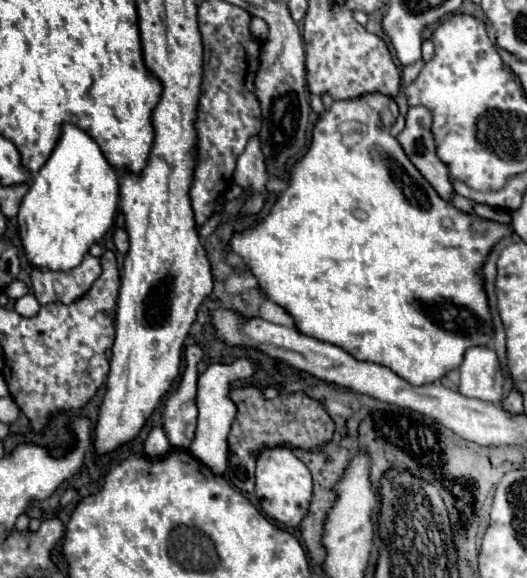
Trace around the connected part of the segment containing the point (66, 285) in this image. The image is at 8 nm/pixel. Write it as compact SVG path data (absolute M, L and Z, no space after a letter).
M86 253L82 263L70 271L50 271L32 267L30 273L32 291L40 305L56 301L70 305L80 297L84 297L100 275L102 275L100 257L94 257L90 253Z

